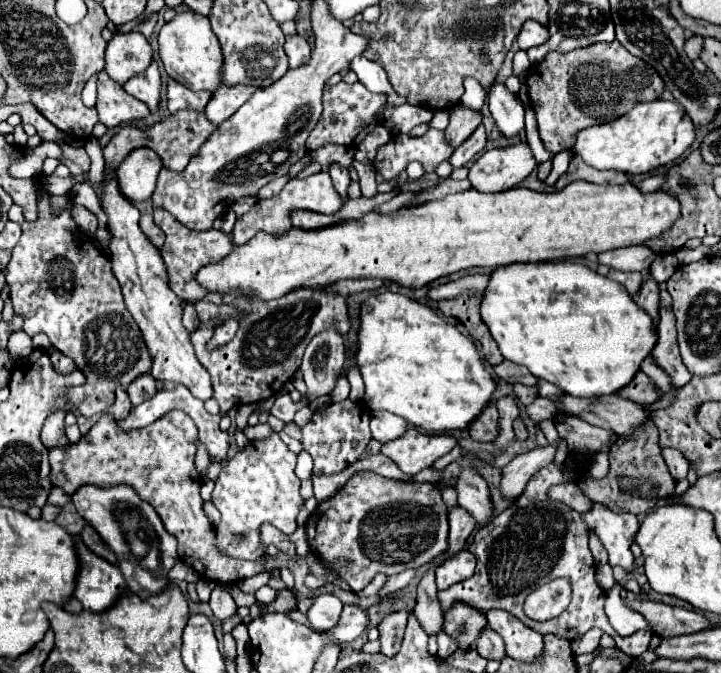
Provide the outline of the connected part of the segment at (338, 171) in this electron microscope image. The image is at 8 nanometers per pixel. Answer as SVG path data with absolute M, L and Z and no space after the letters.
M330 164L330 176L332 176L332 182L334 182L336 192L340 192L340 196L344 200L348 200L348 196L346 196L346 190L348 190L348 184L350 184L348 168L344 168L340 164Z

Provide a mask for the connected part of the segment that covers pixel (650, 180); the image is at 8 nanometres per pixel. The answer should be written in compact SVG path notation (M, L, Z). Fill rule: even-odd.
M654 174L654 176L648 176L644 182L640 182L640 190L644 190L644 192L660 190L660 186L664 184L664 180L666 180L666 174Z

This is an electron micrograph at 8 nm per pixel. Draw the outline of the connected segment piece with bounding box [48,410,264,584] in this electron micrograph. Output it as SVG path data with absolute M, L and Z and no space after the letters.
M170 410L156 422L140 430L116 430L116 420L102 416L78 444L48 448L52 484L68 496L84 484L112 486L132 484L136 492L150 502L162 518L166 530L178 540L178 556L194 568L202 578L234 584L238 580L260 574L262 562L232 558L218 550L214 526L202 510L200 474L194 466L198 450L196 424L180 410Z

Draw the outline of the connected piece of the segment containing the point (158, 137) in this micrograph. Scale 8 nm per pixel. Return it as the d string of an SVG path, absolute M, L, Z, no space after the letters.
M178 110L170 118L154 122L150 128L140 128L136 124L124 124L118 130L118 134L114 134L114 138L104 148L106 170L118 168L118 164L124 160L124 154L128 154L128 150L134 150L134 148L140 148L140 146L148 146L148 148L156 150L166 168L184 170L184 164L188 164L188 158L192 158L192 154L196 154L196 150L212 134L212 130L216 130L216 126L206 118L204 110L202 112L198 112L198 110Z

